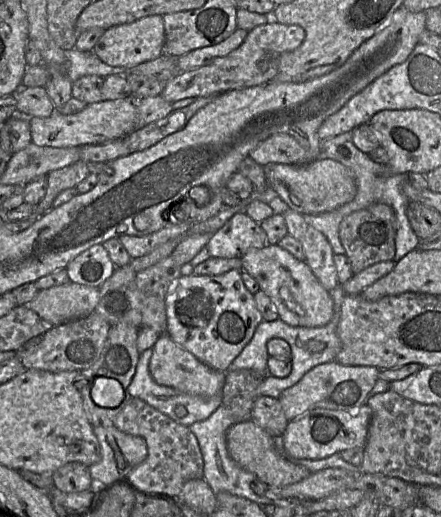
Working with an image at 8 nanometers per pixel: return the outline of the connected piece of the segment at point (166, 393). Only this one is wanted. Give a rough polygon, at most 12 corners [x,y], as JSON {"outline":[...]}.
{"outline":[[152,349],[139,355],[128,387],[175,422],[190,427],[222,405],[221,393],[200,397],[157,384]]}

